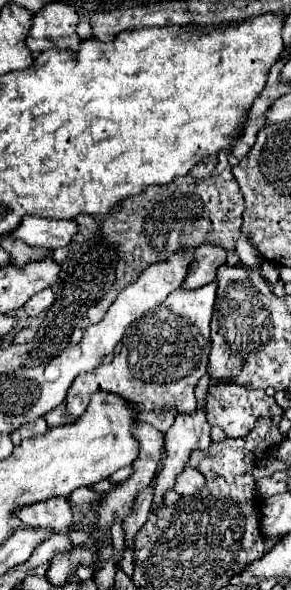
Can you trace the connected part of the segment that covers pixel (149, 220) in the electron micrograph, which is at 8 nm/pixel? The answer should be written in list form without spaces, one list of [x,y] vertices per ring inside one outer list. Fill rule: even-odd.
[[[225,151],[219,153],[219,163],[209,179],[195,179],[185,175],[177,177],[169,185],[153,185],[143,189],[139,195],[123,199],[105,215],[101,231],[105,231],[109,241],[117,245],[117,279],[109,293],[87,311],[91,323],[101,321],[119,291],[131,285],[149,265],[165,261],[179,251],[197,249],[203,243],[223,247],[227,253],[235,251],[235,241],[241,235],[239,227],[245,201],[231,173],[231,165],[227,163],[227,155],[229,153]]]

